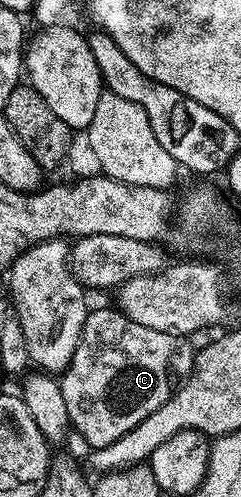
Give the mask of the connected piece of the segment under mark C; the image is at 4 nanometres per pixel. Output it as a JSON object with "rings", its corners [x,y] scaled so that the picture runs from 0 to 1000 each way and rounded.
{"rings":[[[498,622],[402,624],[357,630],[344,668],[295,728],[249,755],[261,805],[278,811],[278,829],[299,863],[353,879],[369,901],[440,897],[494,877],[544,869],[627,829],[643,829],[676,811],[718,799],[726,787],[801,748],[809,696],[780,678],[743,672],[660,668],[506,632]]]}

